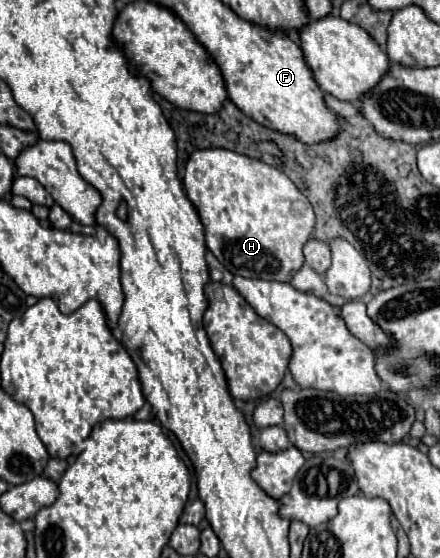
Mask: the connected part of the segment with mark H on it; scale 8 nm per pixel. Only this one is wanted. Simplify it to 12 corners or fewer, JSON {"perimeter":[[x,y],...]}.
{"perimeter":[[200,149],[184,191],[234,275],[290,281],[314,231],[276,167]]}

